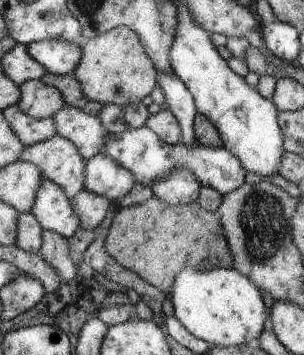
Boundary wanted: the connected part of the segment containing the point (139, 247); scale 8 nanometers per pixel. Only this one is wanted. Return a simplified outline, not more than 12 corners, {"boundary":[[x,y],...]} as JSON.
{"boundary":[[153,196],[104,247],[166,295],[183,269],[234,268],[219,217]]}

